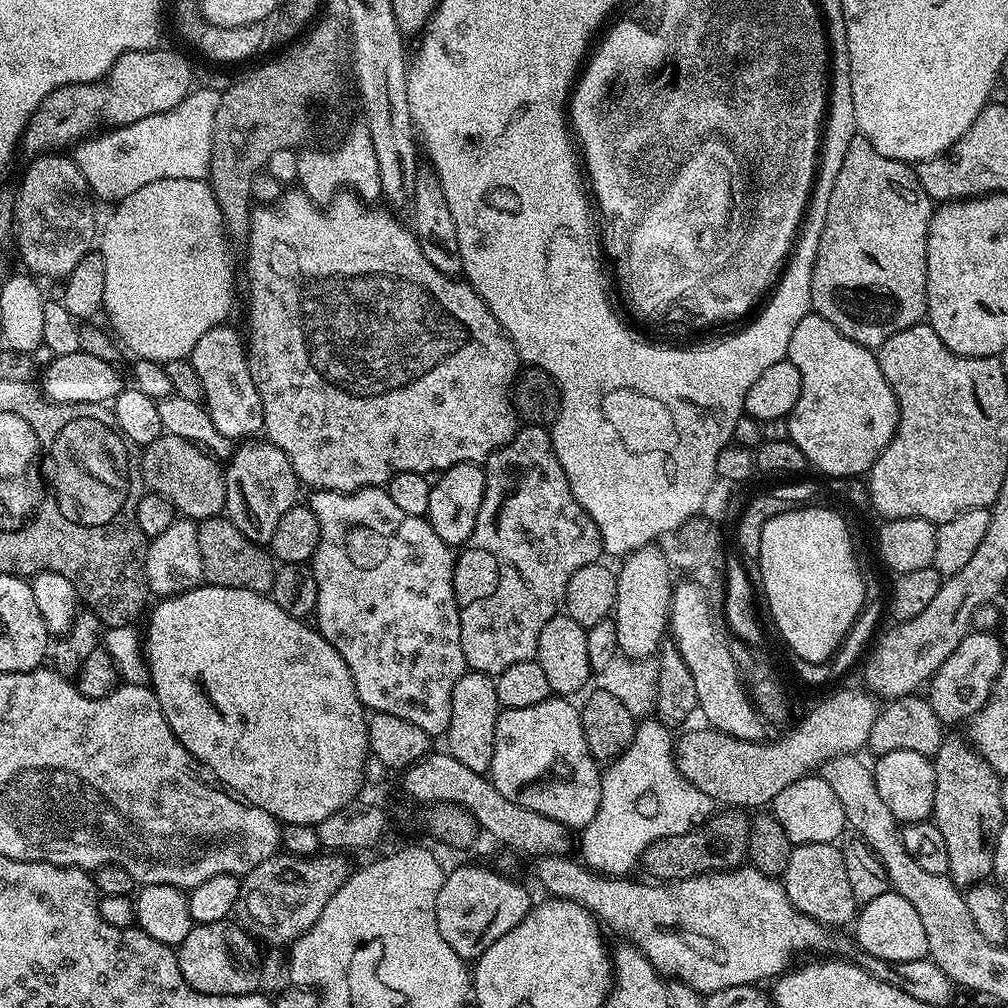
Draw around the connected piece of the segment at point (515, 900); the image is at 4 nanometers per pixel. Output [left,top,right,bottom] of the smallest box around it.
[436,868,534,962]

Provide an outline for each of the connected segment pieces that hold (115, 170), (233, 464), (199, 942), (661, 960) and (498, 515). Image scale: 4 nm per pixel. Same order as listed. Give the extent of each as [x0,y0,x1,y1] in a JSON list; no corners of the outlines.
[[74,91,222,202],[224,438,298,546],[175,919,260,996],[535,856,829,994],[452,424,604,678]]

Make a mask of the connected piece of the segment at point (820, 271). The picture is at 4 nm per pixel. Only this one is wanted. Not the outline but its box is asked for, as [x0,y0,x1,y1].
[810,134,934,350]

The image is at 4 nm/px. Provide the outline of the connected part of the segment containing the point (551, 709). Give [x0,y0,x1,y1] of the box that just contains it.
[490,698,602,830]

